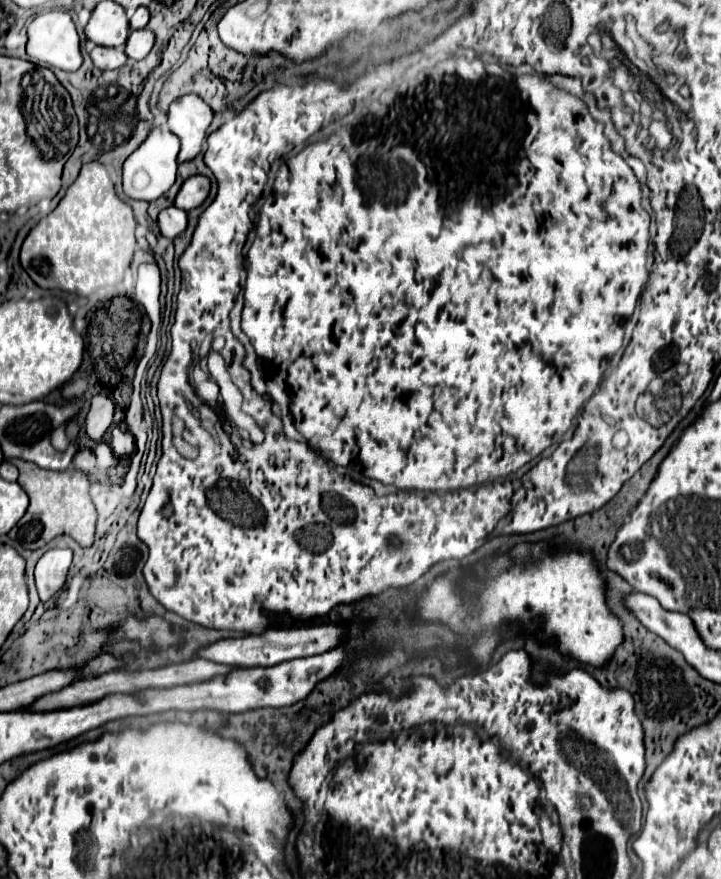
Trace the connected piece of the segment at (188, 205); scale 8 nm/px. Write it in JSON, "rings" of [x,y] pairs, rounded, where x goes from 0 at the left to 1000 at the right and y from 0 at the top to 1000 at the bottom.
{"rings":[[[268,199],[268,201],[257,204],[245,224],[243,224],[243,235],[254,238],[254,240],[276,235],[287,226],[290,213],[293,213],[290,204],[282,199]]]}

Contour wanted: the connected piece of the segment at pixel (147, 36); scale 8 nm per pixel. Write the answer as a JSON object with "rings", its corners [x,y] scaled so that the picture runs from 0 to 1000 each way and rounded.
{"rings":[[[201,31],[201,33],[182,38],[182,42],[176,44],[176,51],[173,51],[173,60],[176,60],[176,65],[193,69],[207,63],[212,51],[215,51],[215,38],[207,31]]]}

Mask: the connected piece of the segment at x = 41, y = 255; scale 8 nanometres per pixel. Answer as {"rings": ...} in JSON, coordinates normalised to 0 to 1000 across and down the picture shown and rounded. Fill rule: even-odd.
{"rings":[[[126,183],[112,190],[110,201],[93,215],[82,233],[40,263],[29,281],[29,301],[57,329],[85,329],[93,333],[104,333],[110,338],[121,338],[129,331],[162,324],[171,317],[171,311],[184,292],[184,281],[187,281],[184,240],[176,231],[171,231],[162,224],[157,206],[146,195],[146,190],[137,188],[135,183]]]}

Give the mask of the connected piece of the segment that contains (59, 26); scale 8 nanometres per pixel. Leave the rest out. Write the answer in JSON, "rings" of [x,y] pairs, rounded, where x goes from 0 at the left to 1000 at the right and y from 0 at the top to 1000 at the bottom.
{"rings":[[[68,13],[68,15],[51,17],[46,22],[46,26],[40,28],[37,38],[40,38],[37,63],[43,69],[65,74],[65,76],[79,76],[87,81],[107,81],[112,76],[112,72],[115,72],[112,47],[110,47],[104,24],[93,13]]]}

